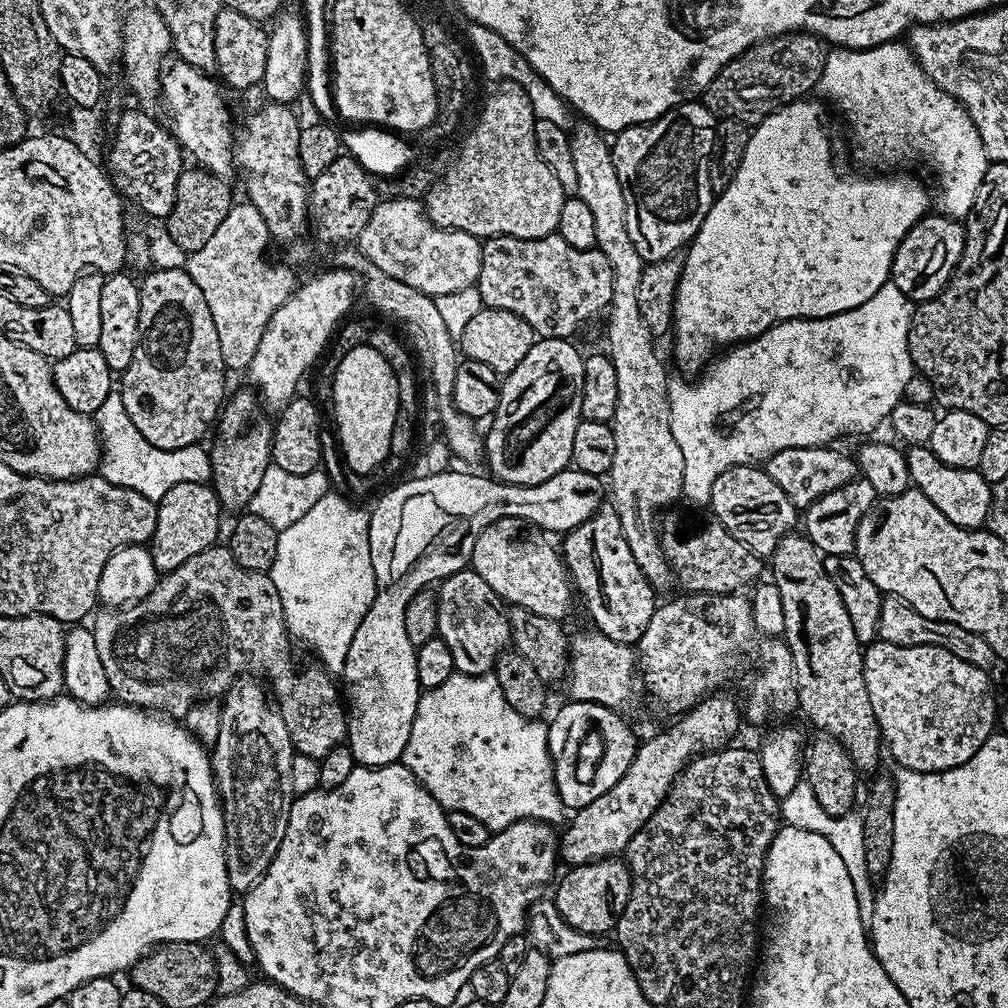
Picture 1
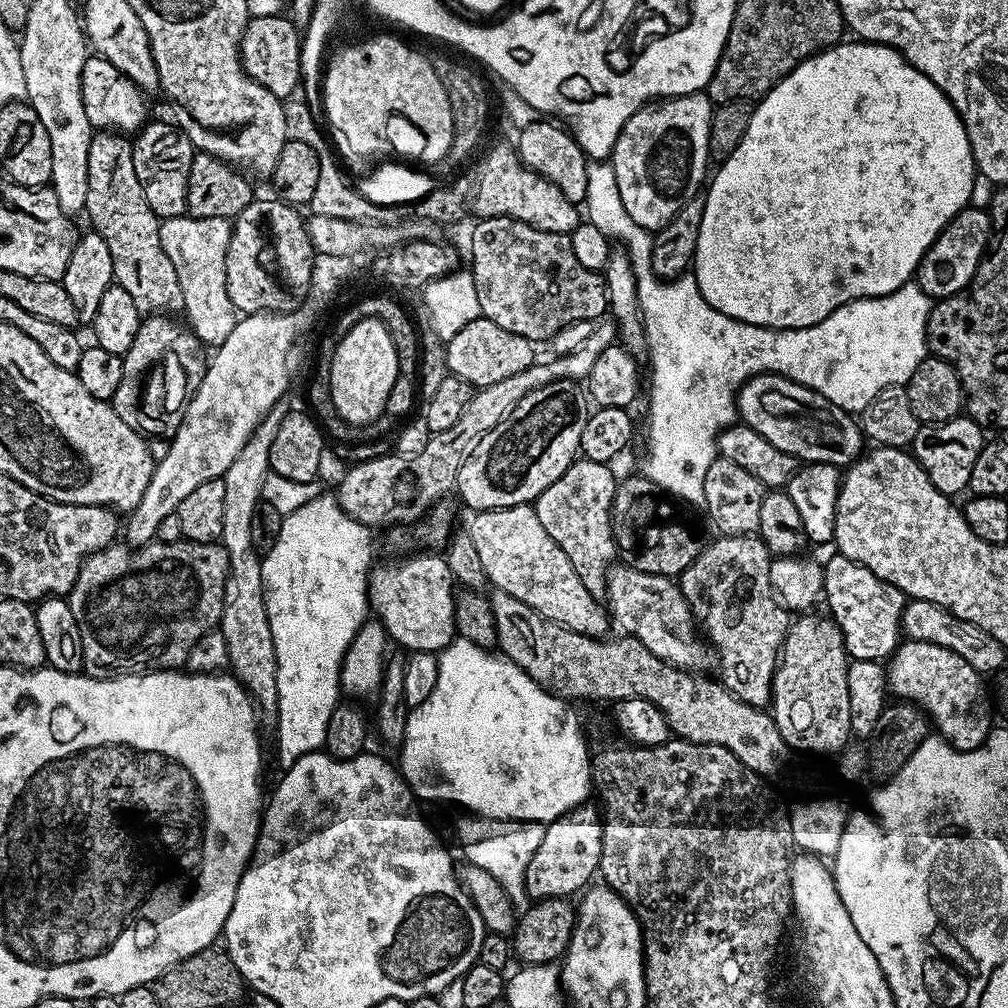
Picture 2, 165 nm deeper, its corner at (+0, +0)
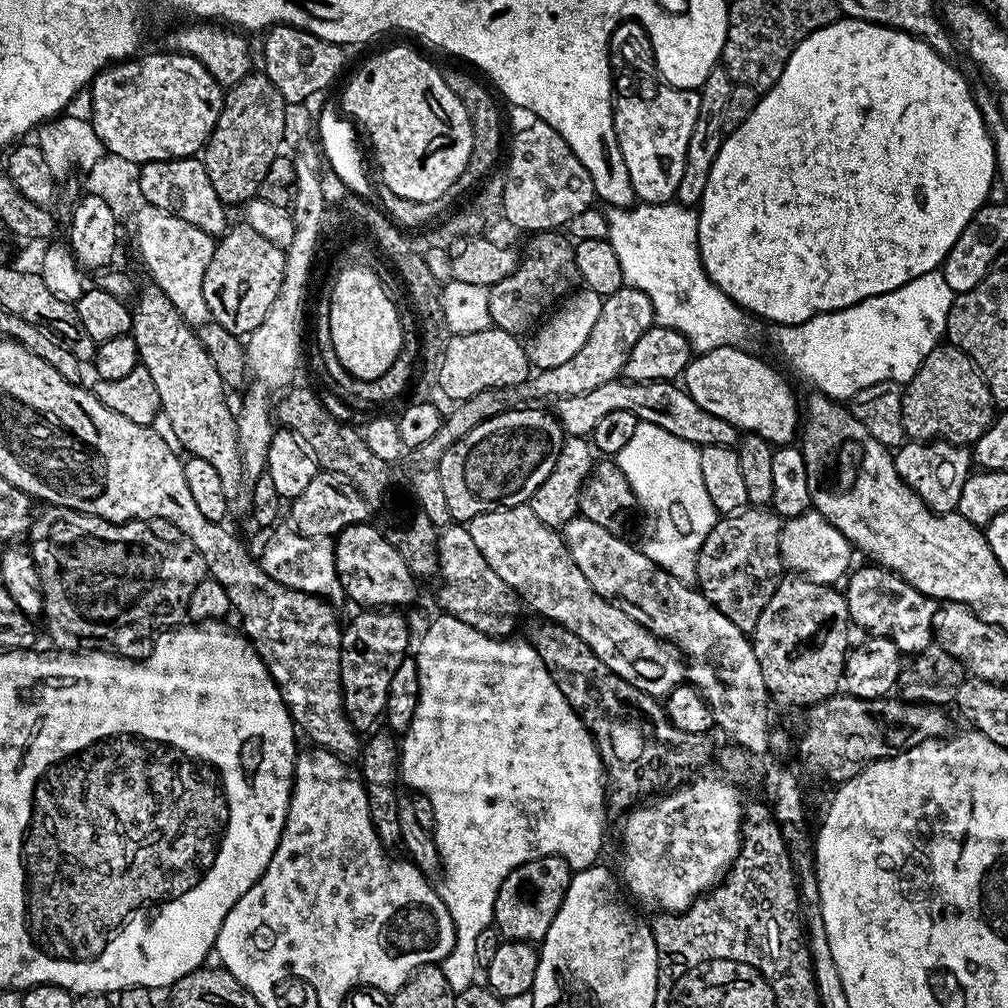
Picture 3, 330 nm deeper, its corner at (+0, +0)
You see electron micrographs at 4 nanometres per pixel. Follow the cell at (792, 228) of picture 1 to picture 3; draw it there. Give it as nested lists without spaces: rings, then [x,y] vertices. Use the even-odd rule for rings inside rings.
[[[838,18],[833,24],[819,28],[817,32],[810,34],[806,40],[801,42],[800,47],[794,50],[790,62],[786,62],[786,70],[782,74],[782,78],[778,78],[778,82],[773,88],[757,99],[750,118],[746,118],[746,122],[742,122],[735,130],[729,131],[725,135],[722,150],[718,150],[718,158],[714,158],[714,170],[710,170],[710,182],[706,186],[706,194],[698,205],[700,261],[705,274],[714,282],[714,286],[718,286],[718,290],[725,292],[739,308],[744,309],[753,317],[761,316],[762,319],[769,320],[769,325],[783,326],[801,324],[823,312],[840,312],[843,308],[854,306],[866,298],[874,298],[878,294],[898,290],[902,286],[906,286],[906,282],[910,282],[922,274],[937,271],[943,265],[950,246],[954,246],[954,242],[958,242],[958,234],[962,234],[962,230],[970,222],[972,215],[989,199],[988,191],[992,188],[992,179],[995,181],[998,176],[992,136],[984,125],[984,116],[980,112],[977,97],[974,92],[972,96],[972,88],[968,85],[967,78],[947,60],[948,58],[947,55],[934,51],[925,40],[920,40],[917,36],[910,35],[909,32],[902,32],[899,28],[887,28],[884,24],[871,24],[865,20],[851,18]]]

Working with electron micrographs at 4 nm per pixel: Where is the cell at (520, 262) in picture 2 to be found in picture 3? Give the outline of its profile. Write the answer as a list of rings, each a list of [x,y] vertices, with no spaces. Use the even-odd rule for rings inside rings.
[[[556,230],[537,232],[529,240],[532,241],[528,244],[528,253],[525,256],[523,253],[516,269],[502,278],[502,282],[488,289],[493,325],[519,337],[531,333],[541,323],[545,313],[580,284],[576,249],[567,235]]]

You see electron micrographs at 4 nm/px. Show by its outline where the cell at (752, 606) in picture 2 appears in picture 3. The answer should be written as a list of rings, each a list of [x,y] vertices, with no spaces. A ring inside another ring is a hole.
[[[749,506],[732,516],[721,515],[710,534],[706,534],[702,550],[696,559],[695,587],[714,607],[722,610],[722,614],[726,614],[726,618],[730,618],[734,626],[738,626],[746,634],[751,633],[758,618],[762,618],[762,610],[766,610],[766,602],[774,598],[774,590],[780,585],[785,571],[784,561],[780,559],[781,523],[781,517],[764,506]]]

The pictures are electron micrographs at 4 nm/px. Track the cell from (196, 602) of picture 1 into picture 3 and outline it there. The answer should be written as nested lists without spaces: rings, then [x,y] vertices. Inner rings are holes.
[[[48,506],[43,509],[45,512],[35,517],[30,529],[30,551],[32,561],[36,563],[36,569],[40,575],[40,585],[44,595],[44,615],[42,623],[48,627],[48,636],[52,639],[53,649],[60,652],[70,652],[73,654],[79,652],[110,652],[114,656],[122,656],[126,660],[143,660],[145,656],[152,653],[152,645],[157,636],[162,632],[167,632],[177,626],[185,623],[188,614],[188,603],[190,594],[208,576],[208,567],[206,558],[188,543],[187,540],[177,539],[177,544],[172,540],[163,540],[160,536],[155,536],[151,532],[149,525],[142,520],[128,520],[125,524],[116,524],[112,520],[103,520],[97,516],[87,516],[84,512],[75,512],[69,508],[58,508]]]

